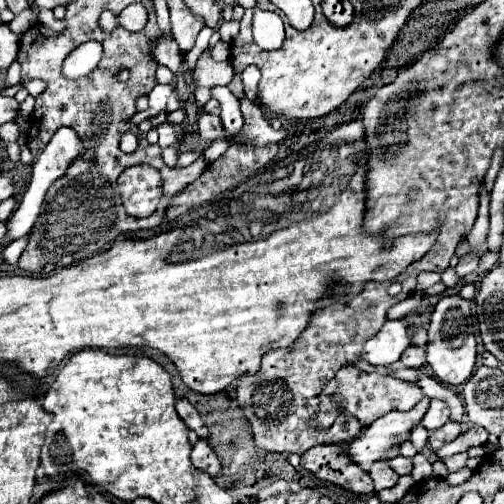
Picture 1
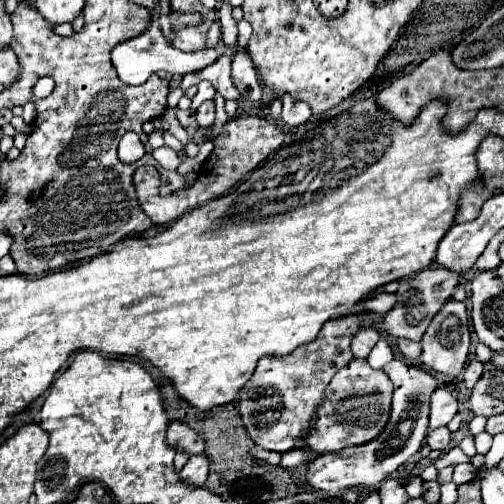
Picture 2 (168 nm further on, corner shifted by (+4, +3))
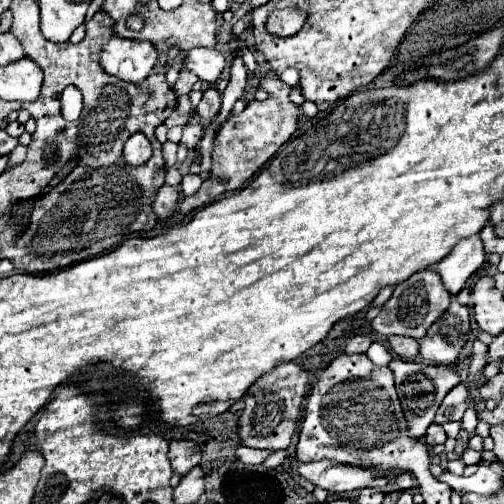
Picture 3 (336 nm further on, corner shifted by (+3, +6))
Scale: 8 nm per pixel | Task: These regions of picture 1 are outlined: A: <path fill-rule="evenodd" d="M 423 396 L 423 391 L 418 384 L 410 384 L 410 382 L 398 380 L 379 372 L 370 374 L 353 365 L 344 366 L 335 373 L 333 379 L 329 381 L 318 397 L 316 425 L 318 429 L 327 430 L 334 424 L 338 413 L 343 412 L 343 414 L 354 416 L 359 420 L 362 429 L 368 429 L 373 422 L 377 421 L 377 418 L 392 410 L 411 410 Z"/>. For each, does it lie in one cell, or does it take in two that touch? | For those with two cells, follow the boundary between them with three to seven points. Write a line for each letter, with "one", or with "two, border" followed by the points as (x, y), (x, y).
A: one

